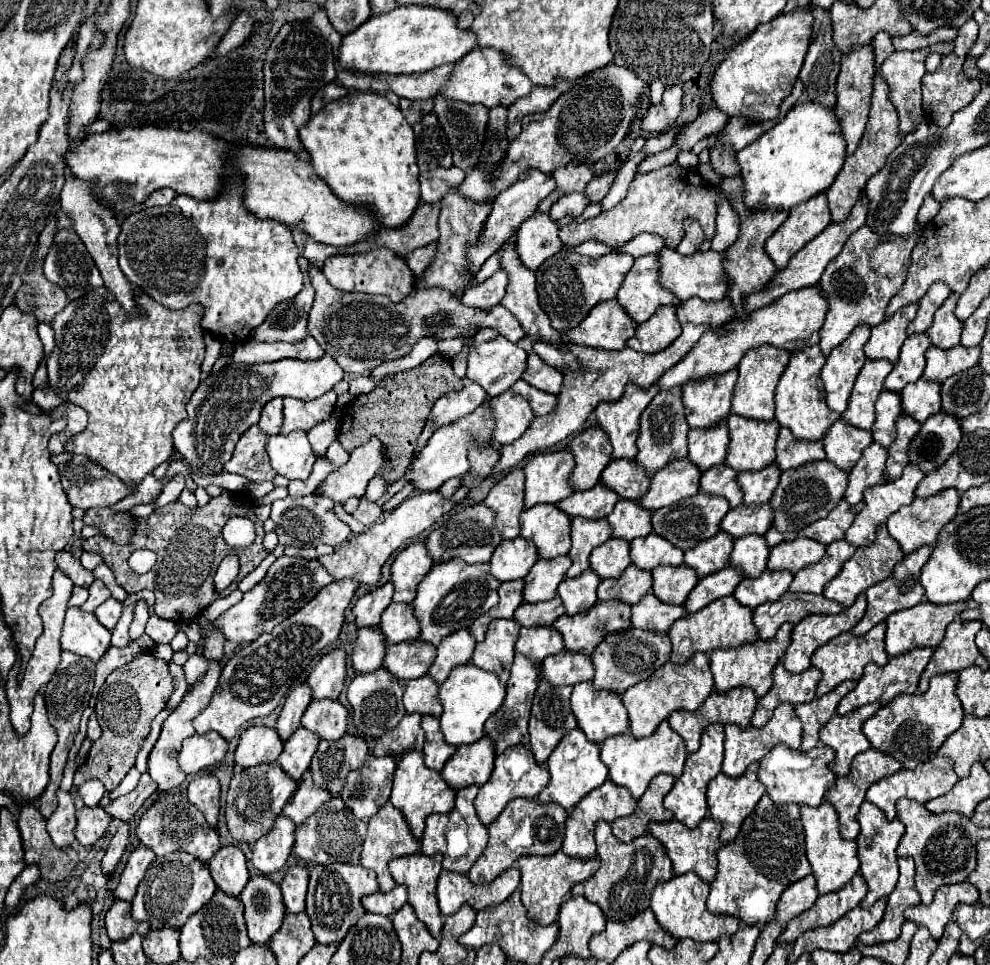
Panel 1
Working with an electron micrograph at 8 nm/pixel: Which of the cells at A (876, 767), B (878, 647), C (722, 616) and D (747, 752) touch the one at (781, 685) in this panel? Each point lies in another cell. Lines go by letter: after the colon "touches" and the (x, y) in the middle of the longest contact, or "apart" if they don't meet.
A: apart
B: touches (820, 678)
C: apart
D: touches (772, 714)

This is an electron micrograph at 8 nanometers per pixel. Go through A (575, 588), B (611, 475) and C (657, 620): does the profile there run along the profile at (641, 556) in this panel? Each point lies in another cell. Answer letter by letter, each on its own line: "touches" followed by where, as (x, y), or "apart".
A: apart
B: apart
C: apart

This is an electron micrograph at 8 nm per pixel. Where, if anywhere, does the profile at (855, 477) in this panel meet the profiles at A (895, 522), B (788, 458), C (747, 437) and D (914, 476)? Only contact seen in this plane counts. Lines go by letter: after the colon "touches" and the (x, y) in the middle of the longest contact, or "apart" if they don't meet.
A: apart
B: apart
C: apart
D: touches (869, 487)

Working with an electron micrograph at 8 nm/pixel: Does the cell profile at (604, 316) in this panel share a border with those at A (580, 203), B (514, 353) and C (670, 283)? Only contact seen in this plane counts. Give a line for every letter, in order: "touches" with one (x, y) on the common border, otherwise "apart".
A: apart
B: apart
C: apart

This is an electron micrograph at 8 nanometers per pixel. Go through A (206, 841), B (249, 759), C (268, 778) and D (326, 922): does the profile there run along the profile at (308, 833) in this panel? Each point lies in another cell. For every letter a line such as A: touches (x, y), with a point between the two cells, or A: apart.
A: apart
B: apart
C: apart
D: touches (334, 863)

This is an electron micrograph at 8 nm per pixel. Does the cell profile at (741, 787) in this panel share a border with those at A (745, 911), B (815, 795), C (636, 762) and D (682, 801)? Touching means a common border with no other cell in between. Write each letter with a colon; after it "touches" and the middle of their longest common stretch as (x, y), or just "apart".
A: touches (744, 819)
B: touches (759, 779)
C: apart
D: touches (706, 791)

